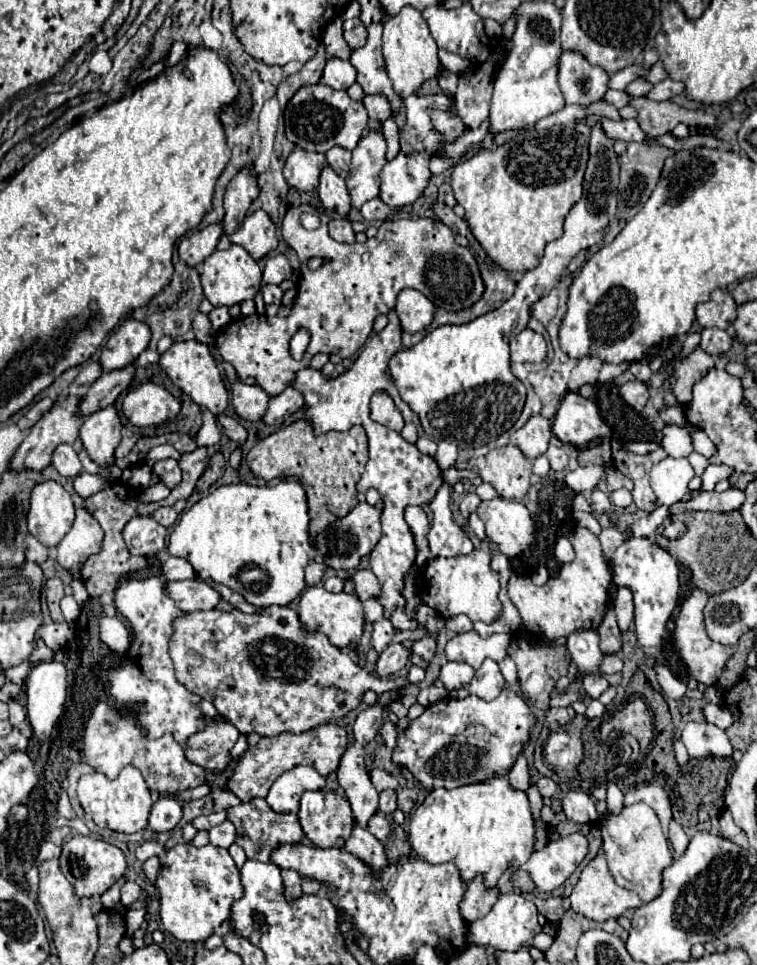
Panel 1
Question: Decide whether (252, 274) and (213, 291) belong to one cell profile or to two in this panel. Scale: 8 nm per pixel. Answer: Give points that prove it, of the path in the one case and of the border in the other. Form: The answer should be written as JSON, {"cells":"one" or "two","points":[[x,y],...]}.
{"cells":"one","points":[[254,277],[240,283],[231,290]]}

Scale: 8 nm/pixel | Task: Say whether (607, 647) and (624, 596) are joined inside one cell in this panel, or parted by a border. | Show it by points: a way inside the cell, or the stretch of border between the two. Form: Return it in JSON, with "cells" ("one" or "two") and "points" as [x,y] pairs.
{"cells":"two","points":[[611,603],[616,613],[618,627],[620,627],[620,631],[623,634]]}

